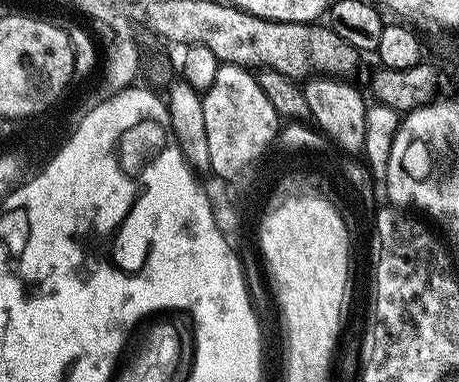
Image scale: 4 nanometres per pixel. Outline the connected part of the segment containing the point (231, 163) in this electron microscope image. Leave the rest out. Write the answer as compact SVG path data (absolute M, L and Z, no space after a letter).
M223 63L216 69L216 81L202 95L204 105L204 126L208 128L209 170L218 175L233 177L250 164L257 164L266 150L271 150L272 144L279 137L280 117L276 109L272 109L272 101L264 97L264 89L260 89L258 76L253 70L241 67L235 63Z

